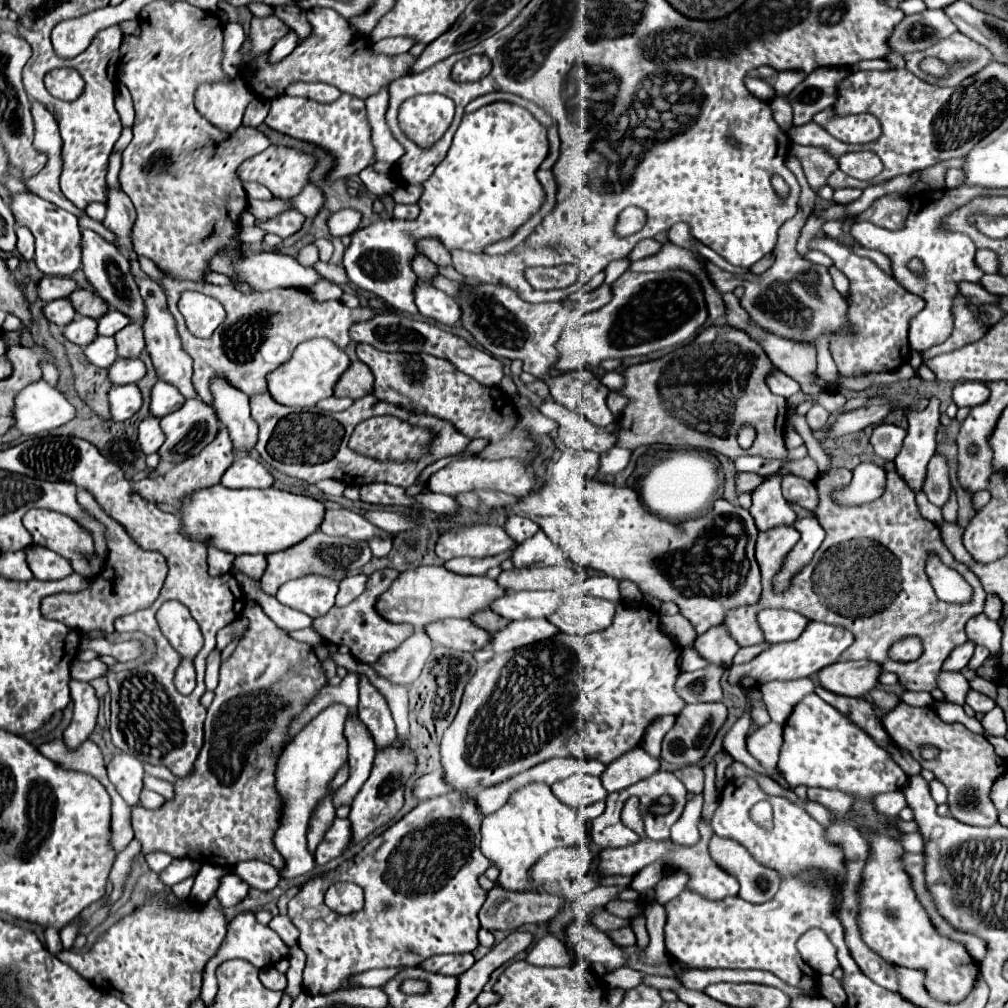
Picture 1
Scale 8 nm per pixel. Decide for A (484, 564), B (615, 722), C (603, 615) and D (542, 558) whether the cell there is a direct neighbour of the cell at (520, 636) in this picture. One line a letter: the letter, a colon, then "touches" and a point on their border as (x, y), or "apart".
A: apart
B: touches (528, 644)
C: touches (554, 625)
D: apart

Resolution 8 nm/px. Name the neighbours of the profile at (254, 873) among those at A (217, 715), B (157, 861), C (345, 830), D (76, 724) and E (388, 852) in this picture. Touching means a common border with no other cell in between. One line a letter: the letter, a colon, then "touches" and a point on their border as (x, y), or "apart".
A: touches (258, 860)
B: apart
C: apart
D: apart
E: apart

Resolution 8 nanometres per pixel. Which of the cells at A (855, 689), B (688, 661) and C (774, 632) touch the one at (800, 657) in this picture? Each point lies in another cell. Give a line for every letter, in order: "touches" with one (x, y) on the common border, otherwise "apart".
A: touches (826, 666)
B: apart
C: touches (791, 640)

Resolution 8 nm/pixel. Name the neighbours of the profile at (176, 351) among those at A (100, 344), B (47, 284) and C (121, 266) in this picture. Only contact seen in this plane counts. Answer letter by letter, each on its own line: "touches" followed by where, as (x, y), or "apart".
A: apart
B: apart
C: touches (141, 296)

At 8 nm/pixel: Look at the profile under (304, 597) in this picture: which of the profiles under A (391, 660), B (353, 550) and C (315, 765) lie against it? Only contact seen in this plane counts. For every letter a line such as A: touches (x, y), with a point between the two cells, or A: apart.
A: apart
B: touches (307, 574)
C: apart

